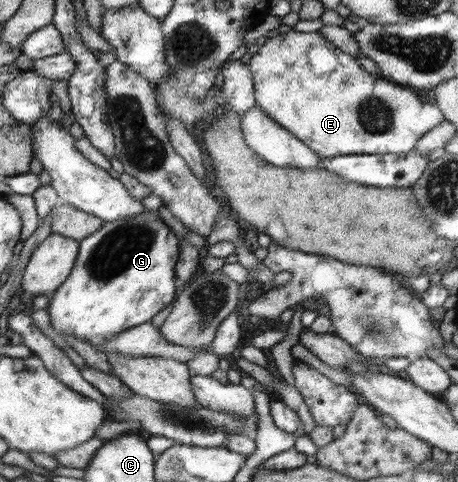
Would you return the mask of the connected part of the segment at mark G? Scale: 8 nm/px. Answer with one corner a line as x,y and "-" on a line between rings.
147,210
116,221
103,222
102,227
79,242
79,253
66,281
50,296
47,306
50,323
57,333
69,333
82,341
92,337
109,338
148,323
159,311
175,300
178,292
176,263
180,255
179,238
158,216

